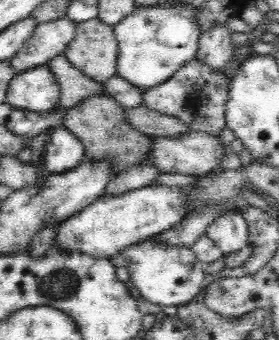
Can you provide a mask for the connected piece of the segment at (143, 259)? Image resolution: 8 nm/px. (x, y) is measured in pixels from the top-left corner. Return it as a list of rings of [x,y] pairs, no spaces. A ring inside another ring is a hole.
[[[144,239],[124,248],[120,253],[116,253],[111,262],[116,266],[124,266],[129,269],[129,277],[140,291],[141,297],[154,303],[154,305],[176,305],[183,306],[191,302],[200,292],[204,291],[203,279],[206,273],[202,268],[202,262],[196,258],[191,248],[166,246],[164,243],[152,242]]]

